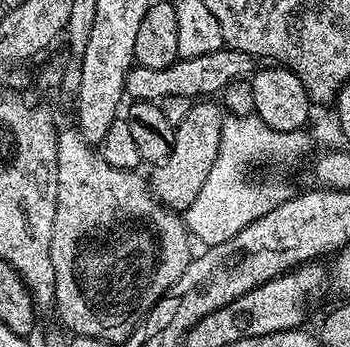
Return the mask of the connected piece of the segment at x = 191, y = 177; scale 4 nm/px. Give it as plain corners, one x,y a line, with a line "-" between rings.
203,99
194,102
191,112
187,113
179,126
174,128
174,143
170,155
150,170
152,171
149,173
150,190
161,203
174,212
183,213
203,189
215,158
218,157
224,116
222,108
212,100

